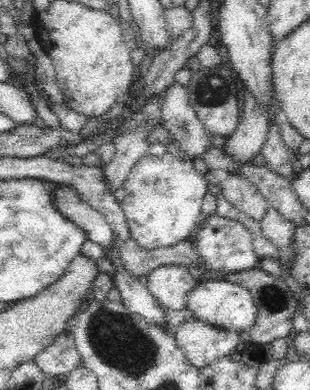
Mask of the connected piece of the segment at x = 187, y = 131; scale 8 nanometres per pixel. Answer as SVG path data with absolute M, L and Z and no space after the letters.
M176 82L165 91L162 96L161 127L173 134L180 149L193 160L200 158L213 145L188 98L188 89Z

